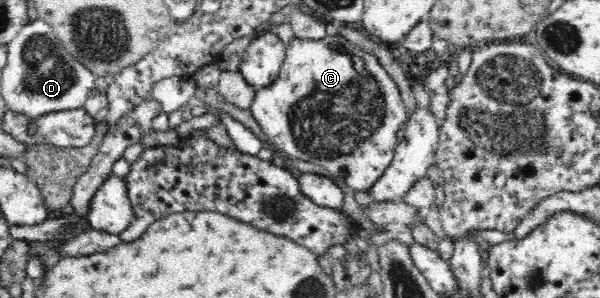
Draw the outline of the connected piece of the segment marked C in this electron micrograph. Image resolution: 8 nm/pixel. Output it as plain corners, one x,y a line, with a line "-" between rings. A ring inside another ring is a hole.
339,34
325,35
322,39
293,37
286,46
277,78
256,90
249,108
251,114
269,141
284,154
321,166
329,176
339,176
353,190
367,192
389,168
398,146
397,133
408,119
401,90
373,58
377,56
371,52
349,48
347,39

